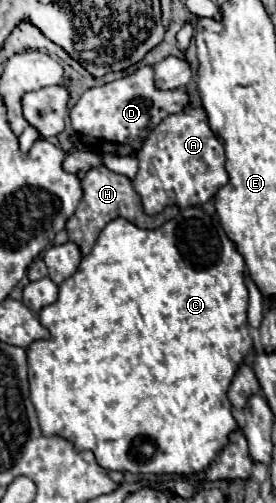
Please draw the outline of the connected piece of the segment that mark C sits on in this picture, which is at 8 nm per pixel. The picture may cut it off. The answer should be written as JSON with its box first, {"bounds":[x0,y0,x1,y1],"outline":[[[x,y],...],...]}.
{"bounds":[27,206,253,474],"outline":[[[191,206],[183,208],[179,216],[165,222],[155,230],[145,230],[131,224],[125,218],[111,220],[97,238],[89,256],[83,256],[75,276],[67,278],[59,286],[59,298],[51,306],[41,308],[39,322],[49,330],[49,340],[37,340],[27,348],[29,362],[29,386],[31,402],[35,398],[35,410],[45,436],[59,434],[69,438],[77,450],[91,450],[95,460],[105,470],[127,470],[131,474],[197,474],[209,468],[213,458],[223,450],[229,434],[235,432],[237,422],[231,414],[231,402],[227,388],[235,378],[237,368],[253,354],[253,340],[247,330],[247,286],[245,286],[245,260],[237,252],[235,244],[227,238],[225,230],[215,216]]]}

